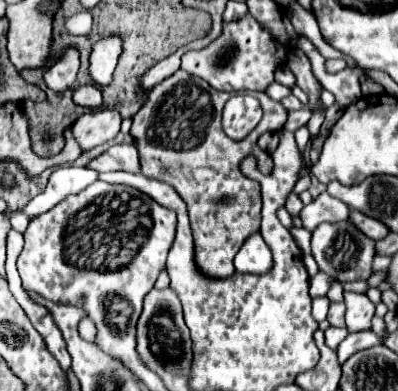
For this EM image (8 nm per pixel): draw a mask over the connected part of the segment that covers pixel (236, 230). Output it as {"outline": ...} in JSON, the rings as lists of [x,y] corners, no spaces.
{"outline":[[[182,69],[150,89],[142,107],[132,117],[130,137],[138,147],[140,173],[172,185],[186,201],[194,235],[194,263],[198,271],[210,279],[234,275],[234,255],[242,243],[260,229],[260,183],[244,177],[238,165],[246,155],[256,155],[260,171],[268,175],[272,171],[272,159],[258,149],[256,141],[266,131],[278,133],[288,117],[284,105],[266,93],[254,93],[254,97],[262,103],[264,119],[254,133],[242,141],[232,141],[220,127],[224,93]]]}

